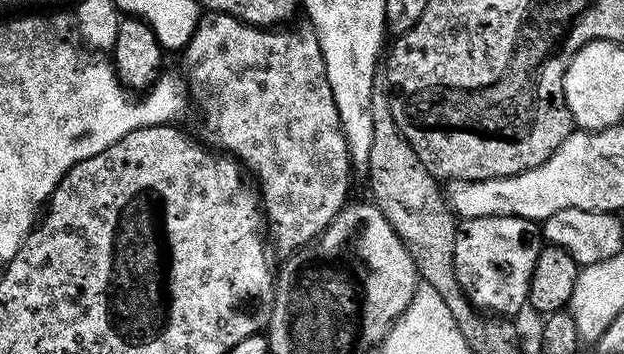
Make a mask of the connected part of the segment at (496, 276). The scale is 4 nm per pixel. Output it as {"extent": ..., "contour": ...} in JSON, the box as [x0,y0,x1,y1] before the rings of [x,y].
{"extent":[454,216,544,316],"contour":[[[476,216],[475,218],[467,218],[457,223],[458,231],[454,237],[454,279],[460,284],[463,294],[470,300],[470,305],[482,312],[489,312],[494,316],[515,316],[527,305],[530,297],[530,281],[532,280],[532,272],[536,268],[536,260],[538,253],[542,251],[544,239],[540,233],[540,226],[535,219],[521,218],[520,216]]]}

